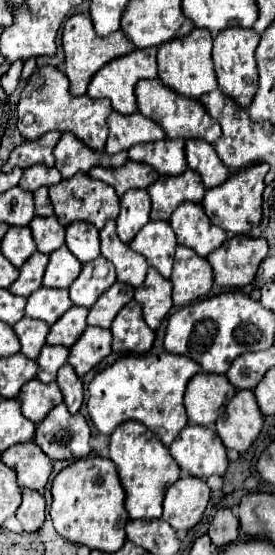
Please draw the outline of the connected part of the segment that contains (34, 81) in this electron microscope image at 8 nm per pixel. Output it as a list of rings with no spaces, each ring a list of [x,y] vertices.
[[[50,65],[38,67],[32,77],[28,79],[20,101],[18,101],[18,131],[28,141],[40,139],[48,131],[60,131],[60,133],[74,133],[80,141],[84,141],[90,149],[102,151],[108,139],[108,125],[106,119],[110,115],[112,107],[108,99],[92,99],[88,95],[72,97],[68,91],[68,77]]]

